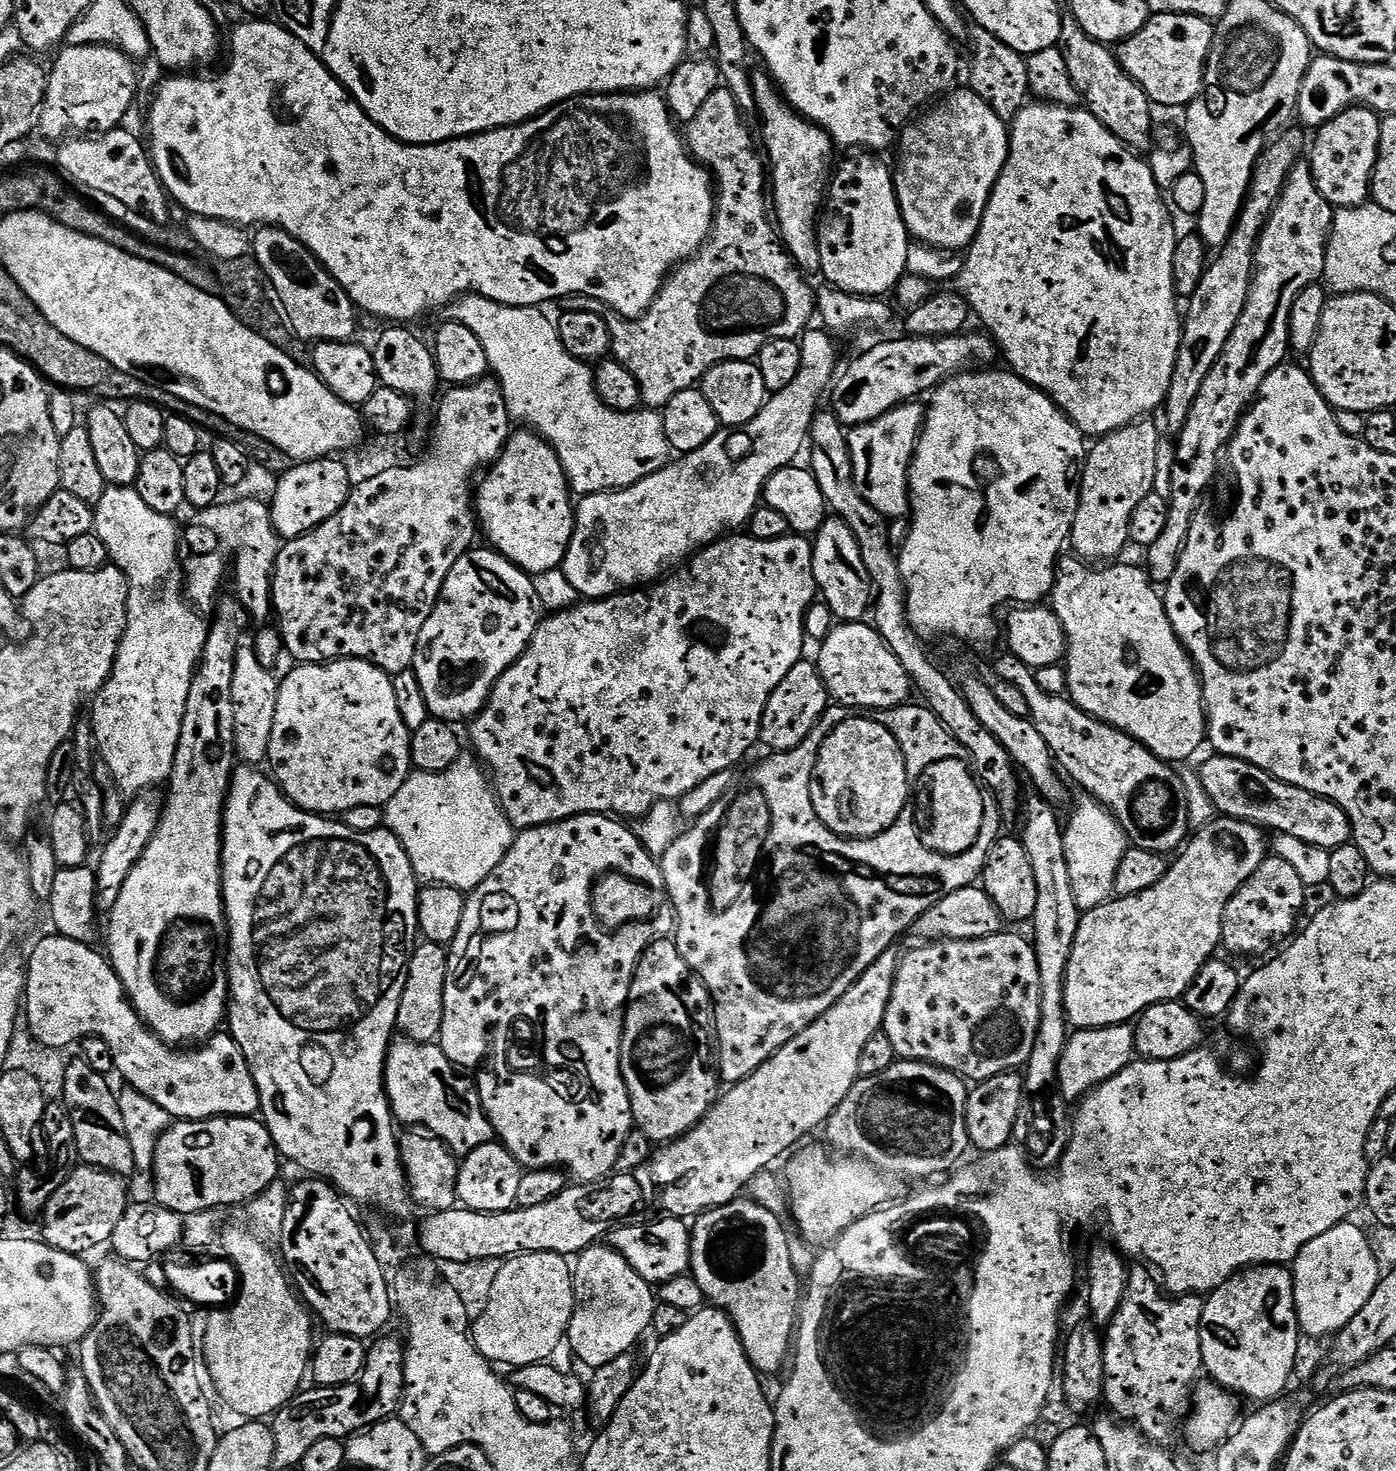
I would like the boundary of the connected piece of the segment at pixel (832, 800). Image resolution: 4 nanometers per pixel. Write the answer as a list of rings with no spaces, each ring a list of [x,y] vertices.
[[[853,714],[846,722],[842,722],[829,736],[826,742],[822,742],[822,750],[818,750],[818,762],[814,766],[814,774],[810,782],[810,802],[814,802],[814,814],[818,814],[825,826],[834,833],[835,836],[842,836],[850,840],[868,840],[871,836],[882,834],[898,822],[902,810],[908,801],[908,763],[904,761],[904,750],[899,740],[894,734],[890,734],[887,724],[879,724],[875,718],[868,720],[864,714]]]

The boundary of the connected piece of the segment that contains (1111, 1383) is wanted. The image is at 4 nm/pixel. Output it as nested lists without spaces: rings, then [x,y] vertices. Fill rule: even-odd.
[[[1133,1267],[1129,1271],[1128,1289],[1122,1306],[1118,1308],[1118,1314],[1114,1316],[1111,1324],[1107,1325],[1102,1336],[1106,1362],[1103,1403],[1112,1407],[1113,1417],[1139,1428],[1149,1440],[1165,1442],[1164,1440],[1170,1439],[1175,1432],[1179,1433],[1187,1421],[1192,1393],[1202,1376],[1204,1359],[1200,1323],[1204,1313],[1204,1300],[1200,1296],[1173,1298],[1161,1287],[1157,1277],[1147,1267],[1144,1268]]]

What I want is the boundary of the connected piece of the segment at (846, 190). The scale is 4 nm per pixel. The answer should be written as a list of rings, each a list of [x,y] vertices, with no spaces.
[[[872,154],[853,156],[856,156],[853,160],[835,169],[826,188],[816,234],[820,272],[833,288],[872,294],[880,280],[895,282],[909,271],[910,237],[896,201],[896,185],[889,165],[887,168]]]

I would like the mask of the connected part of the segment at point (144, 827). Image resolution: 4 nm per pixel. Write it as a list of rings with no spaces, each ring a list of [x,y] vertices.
[[[155,788],[137,793],[131,799],[129,805],[125,807],[123,820],[113,831],[113,838],[105,846],[100,856],[100,862],[98,866],[96,865],[94,899],[97,911],[106,914],[112,910],[126,878],[129,877],[130,870],[137,864],[138,858],[145,852],[150,838],[153,837],[157,826],[160,825],[160,818],[164,811],[165,803],[165,793],[161,789]]]

